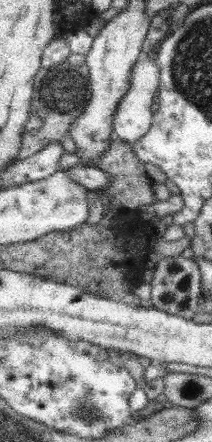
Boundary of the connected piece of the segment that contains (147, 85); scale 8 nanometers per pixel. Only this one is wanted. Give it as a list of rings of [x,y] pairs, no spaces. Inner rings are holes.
[[[140,53],[130,76],[128,91],[122,96],[112,122],[119,141],[131,144],[151,126],[151,104],[156,95],[159,71],[152,53]]]

